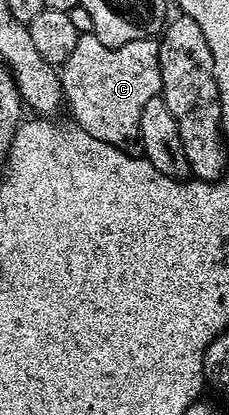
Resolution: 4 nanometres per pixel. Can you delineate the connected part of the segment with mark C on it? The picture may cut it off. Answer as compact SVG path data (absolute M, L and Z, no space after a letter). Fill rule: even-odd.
M94 33L82 34L70 60L59 67L60 88L66 110L72 113L71 121L80 129L90 132L98 140L108 142L120 150L128 150L139 139L142 107L161 93L160 89L160 44L156 38L134 40L121 46L104 46Z

